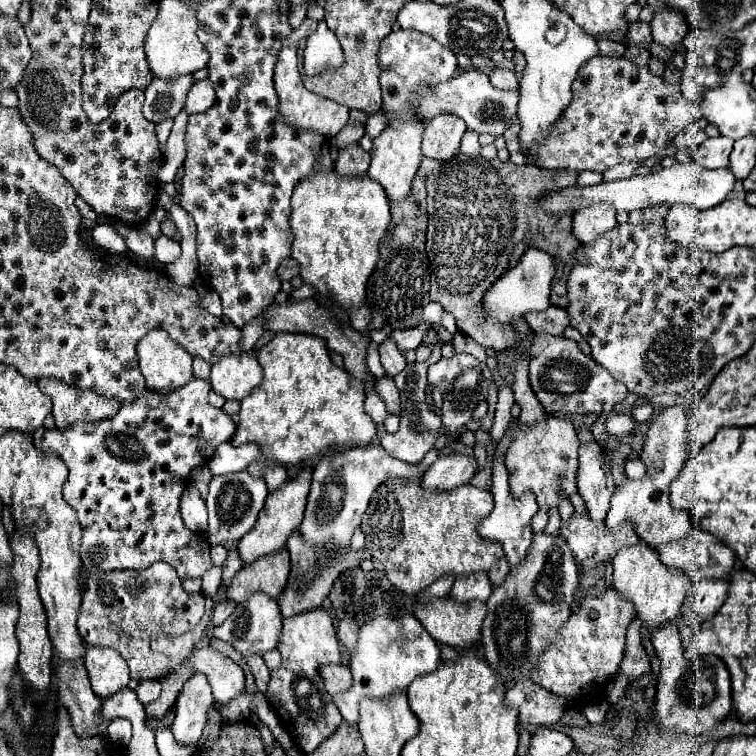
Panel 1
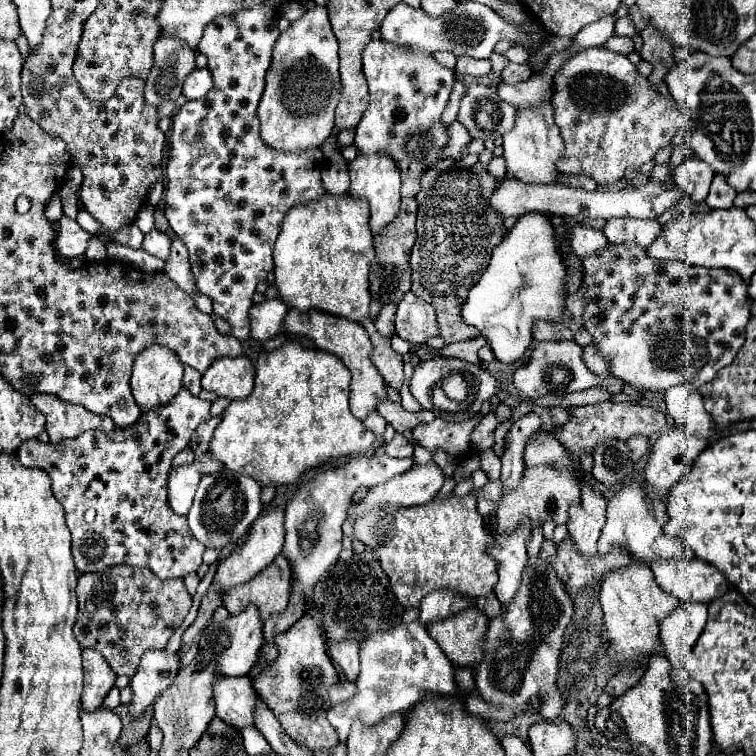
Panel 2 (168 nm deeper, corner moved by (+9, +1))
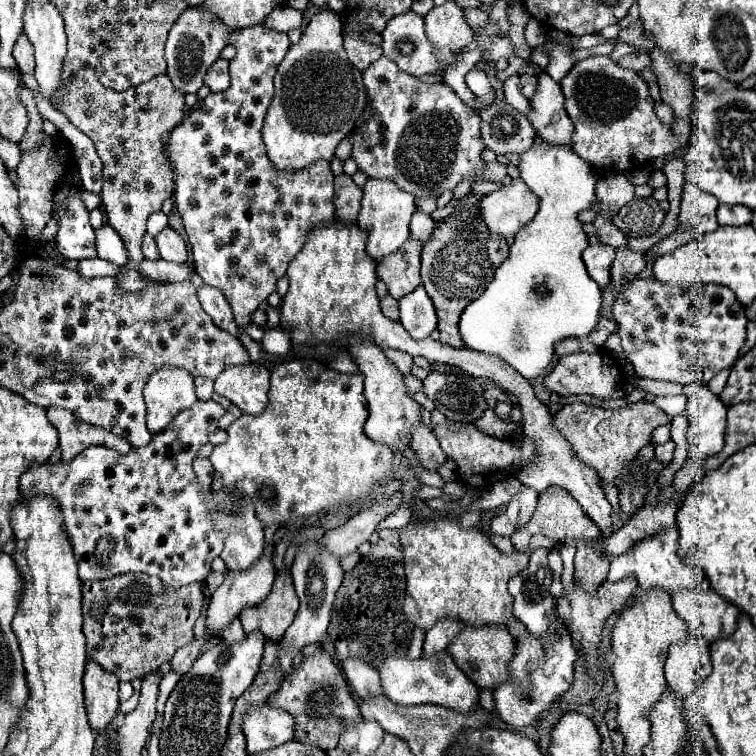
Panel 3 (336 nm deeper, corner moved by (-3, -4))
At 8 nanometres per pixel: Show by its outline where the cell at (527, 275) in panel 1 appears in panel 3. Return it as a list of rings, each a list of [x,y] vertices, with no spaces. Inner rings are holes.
[[[534,143],[526,153],[520,155],[520,177],[528,189],[540,199],[540,209],[536,217],[516,233],[516,241],[510,247],[508,259],[496,269],[494,279],[488,283],[484,293],[474,299],[460,315],[460,335],[464,347],[472,351],[482,351],[486,355],[496,355],[514,367],[522,377],[540,377],[552,363],[554,345],[568,337],[588,335],[600,319],[602,291],[586,273],[582,251],[588,247],[588,235],[582,229],[578,213],[588,209],[594,197],[596,175],[592,167],[580,159],[570,145]]]

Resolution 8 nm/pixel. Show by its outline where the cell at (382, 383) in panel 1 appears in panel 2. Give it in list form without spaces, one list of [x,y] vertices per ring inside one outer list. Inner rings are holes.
[[[388,398],[384,402],[380,402],[380,406],[376,406],[376,408],[384,416],[384,420],[394,426],[396,432],[404,432],[406,428],[414,428],[422,422],[432,422],[436,418],[434,412],[430,412],[430,410],[420,410],[416,414],[406,412],[398,402],[392,402]]]

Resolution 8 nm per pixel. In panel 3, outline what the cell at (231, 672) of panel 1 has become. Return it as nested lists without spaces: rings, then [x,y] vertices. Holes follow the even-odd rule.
[[[262,703],[260,707],[250,707],[242,727],[248,741],[248,753],[260,753],[292,741],[296,723],[286,711]]]

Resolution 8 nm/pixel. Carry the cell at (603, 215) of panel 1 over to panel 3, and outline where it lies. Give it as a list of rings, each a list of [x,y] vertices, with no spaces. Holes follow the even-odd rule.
[[[596,245],[596,247],[588,247],[582,255],[588,275],[604,289],[610,283],[610,267],[612,267],[612,259],[616,257],[616,249],[610,245]]]

